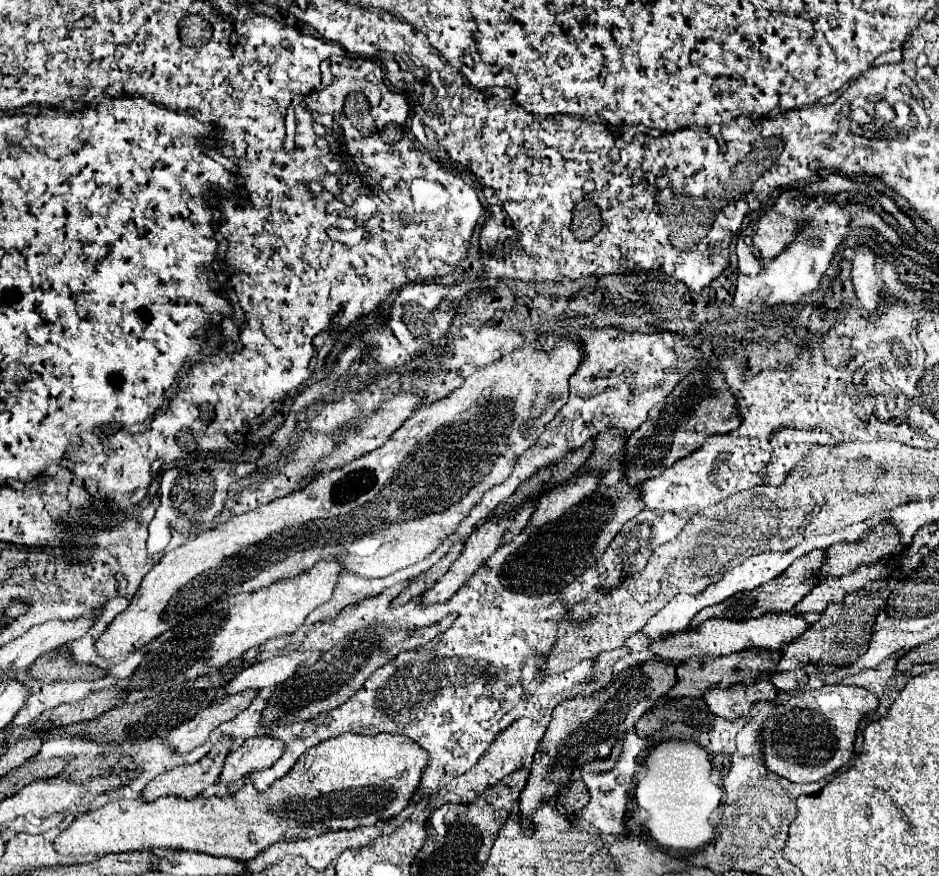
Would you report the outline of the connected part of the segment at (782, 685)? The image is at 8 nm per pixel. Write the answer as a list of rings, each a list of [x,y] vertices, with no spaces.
[[[777,672],[777,674],[771,676],[771,682],[777,684],[777,688],[783,690],[783,692],[791,692],[799,686],[797,672]]]

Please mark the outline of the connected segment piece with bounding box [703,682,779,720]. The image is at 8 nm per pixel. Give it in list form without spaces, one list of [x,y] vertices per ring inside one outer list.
[[[761,682],[761,694],[759,686],[745,686],[745,684],[735,684],[727,690],[713,688],[705,692],[703,700],[709,706],[709,710],[725,720],[735,720],[741,716],[747,716],[751,706],[761,700],[775,700],[777,698],[777,688],[771,682]]]

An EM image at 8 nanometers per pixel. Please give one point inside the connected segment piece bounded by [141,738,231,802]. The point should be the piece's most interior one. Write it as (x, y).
(185, 782)

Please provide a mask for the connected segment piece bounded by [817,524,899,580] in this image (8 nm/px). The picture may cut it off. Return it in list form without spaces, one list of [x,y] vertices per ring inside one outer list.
[[[891,524],[873,528],[861,542],[833,544],[825,552],[825,560],[817,572],[819,580],[825,576],[845,576],[857,572],[861,564],[877,564],[881,558],[899,552],[899,536]]]

